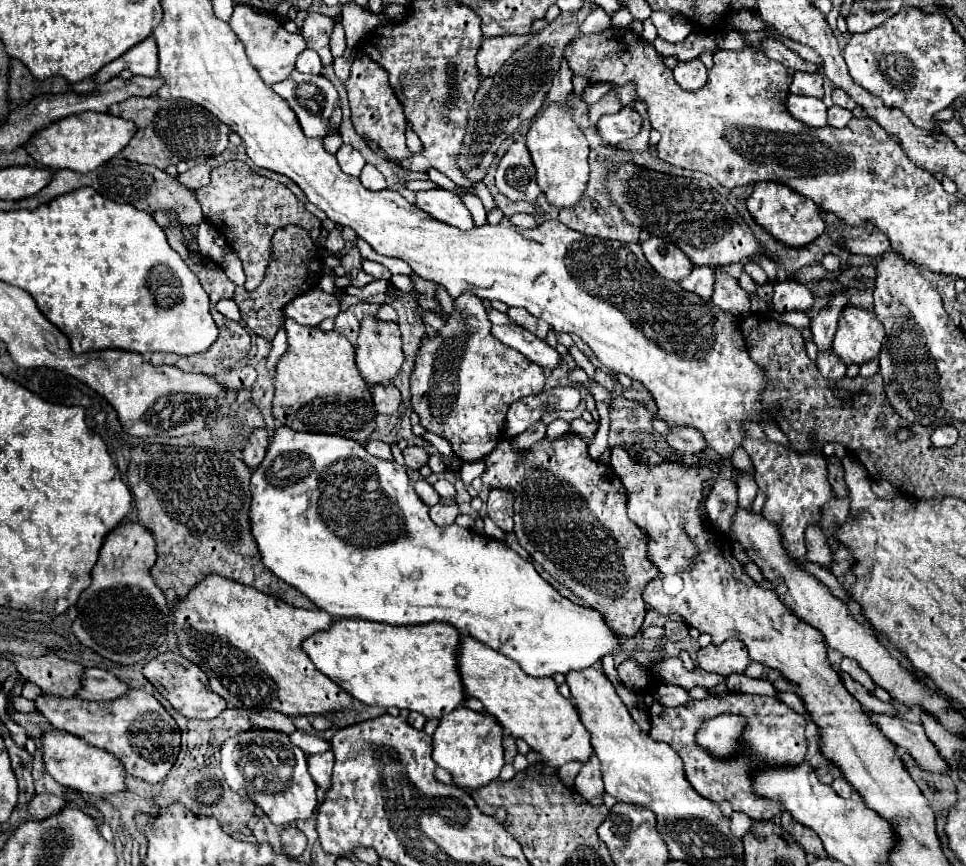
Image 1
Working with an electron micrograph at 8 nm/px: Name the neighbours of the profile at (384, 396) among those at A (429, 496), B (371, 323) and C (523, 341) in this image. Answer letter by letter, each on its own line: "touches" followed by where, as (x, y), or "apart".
A: apart
B: touches (381, 384)
C: apart

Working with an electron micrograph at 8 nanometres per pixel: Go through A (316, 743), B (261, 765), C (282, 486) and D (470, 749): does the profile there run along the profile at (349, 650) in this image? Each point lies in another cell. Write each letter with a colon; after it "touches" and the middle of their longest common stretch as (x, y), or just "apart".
A: apart
B: apart
C: touches (400, 624)
D: touches (450, 711)

